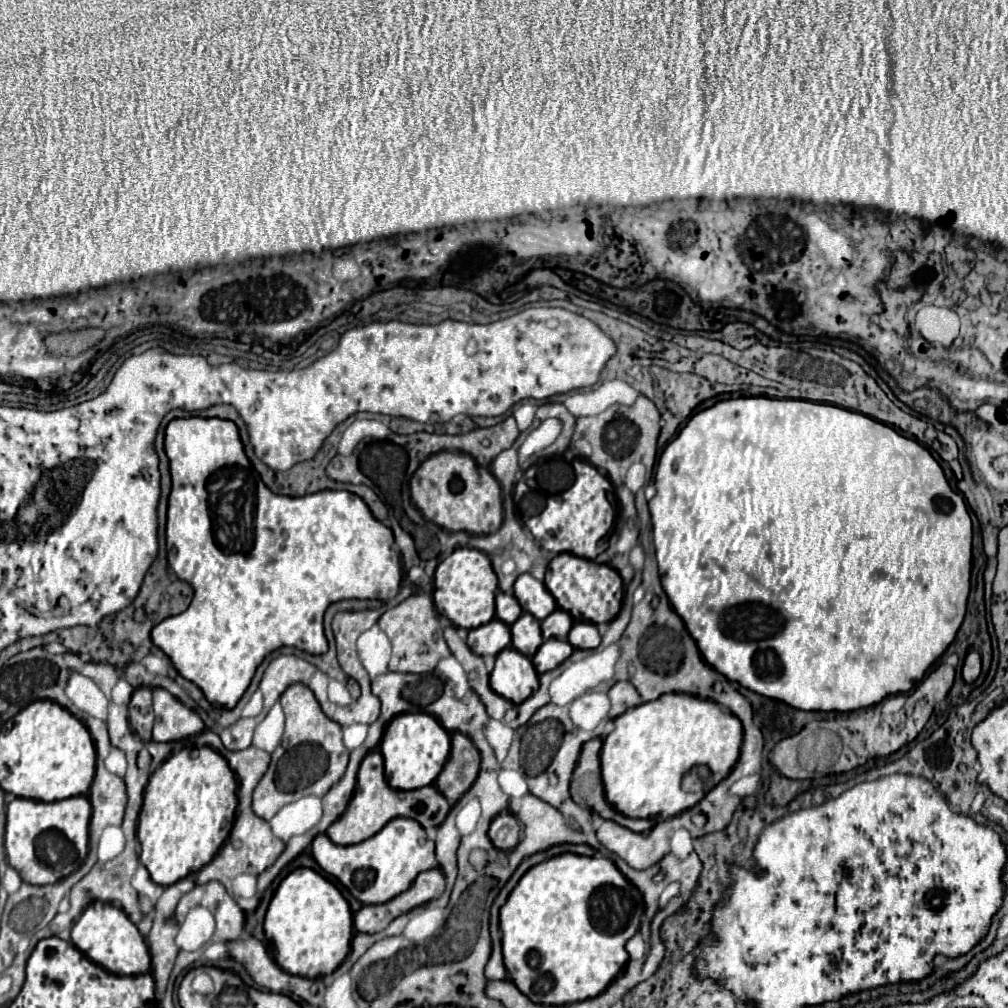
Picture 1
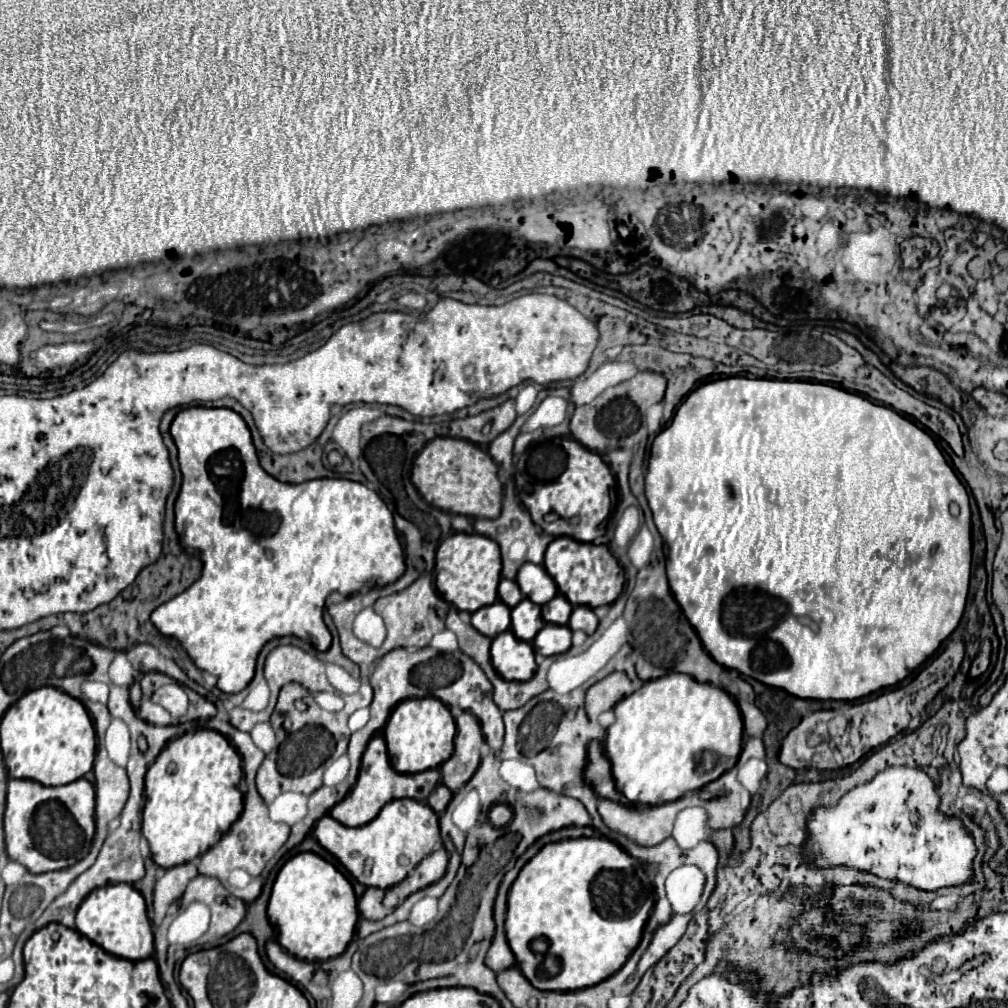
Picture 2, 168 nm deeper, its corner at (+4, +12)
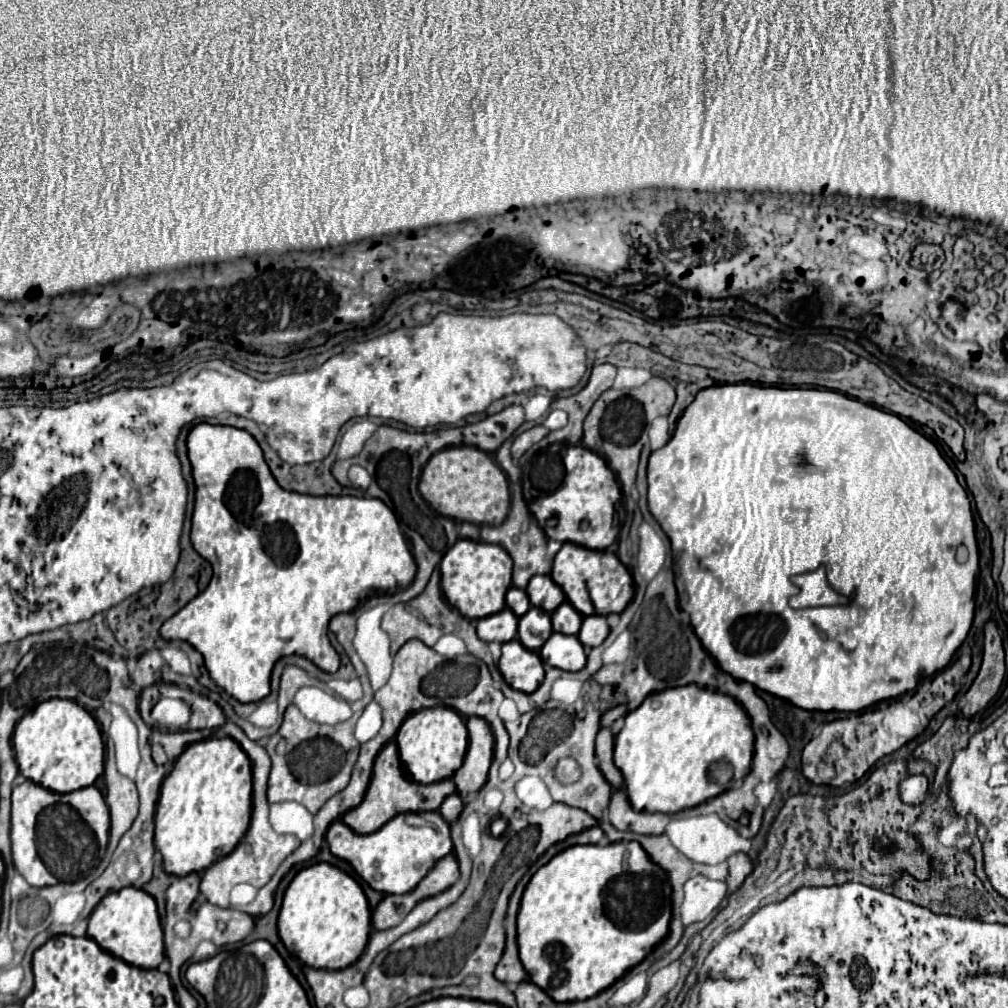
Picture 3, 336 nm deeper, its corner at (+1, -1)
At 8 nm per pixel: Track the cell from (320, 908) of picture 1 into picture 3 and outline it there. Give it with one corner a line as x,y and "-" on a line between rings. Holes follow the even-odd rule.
315,863
311,867
305,867
295,875
295,879
289,883
283,905
279,911
277,921
279,937
289,953
299,957
307,967
315,969
345,969
347,965
355,963
359,955
363,953
369,933
371,933
371,911
367,897
361,889
361,885
341,869
329,865
329,863

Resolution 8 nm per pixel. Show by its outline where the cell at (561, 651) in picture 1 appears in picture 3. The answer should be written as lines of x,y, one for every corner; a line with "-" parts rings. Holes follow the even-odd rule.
553,633
539,649
539,657
543,663
563,671
579,671
585,665
581,641
577,637
567,637
563,633

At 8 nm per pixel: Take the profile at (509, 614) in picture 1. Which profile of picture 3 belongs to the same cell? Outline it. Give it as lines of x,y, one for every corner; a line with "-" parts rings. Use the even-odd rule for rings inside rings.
511,587
511,589
507,591
505,601
507,601
507,607
509,607
517,617
521,617
523,613
527,613
527,609
531,607
527,593
525,593
523,589
517,589
517,587

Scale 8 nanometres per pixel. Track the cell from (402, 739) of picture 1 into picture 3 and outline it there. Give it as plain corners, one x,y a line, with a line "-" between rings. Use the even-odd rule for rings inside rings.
429,707
411,713
395,737
399,745
399,757
405,763
409,775
417,783
435,783
449,779
463,763
467,751
467,727
463,717
449,707

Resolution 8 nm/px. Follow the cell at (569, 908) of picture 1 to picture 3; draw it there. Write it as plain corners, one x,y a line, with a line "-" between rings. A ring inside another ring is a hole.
609,843
605,847
601,845
575,845
569,847
561,853
557,853
547,865
543,865
529,881
527,889
523,891
523,901
519,905
519,915
517,915
517,941
519,941
519,959
529,975
529,981
535,983
539,989
543,989
553,1001
565,1003
565,1001
585,1001
603,989
611,987
617,979
621,979
627,971
631,971
635,965
639,965
645,955
667,937
669,929
669,919
671,919
671,889
667,883
667,873
655,865
647,853
641,849
639,843

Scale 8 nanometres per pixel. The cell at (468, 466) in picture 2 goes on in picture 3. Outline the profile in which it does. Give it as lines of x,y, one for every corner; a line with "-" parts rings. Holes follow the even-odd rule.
449,447
435,453
423,467
419,493
441,515
459,523
501,525
509,513
509,483
501,467
475,447

